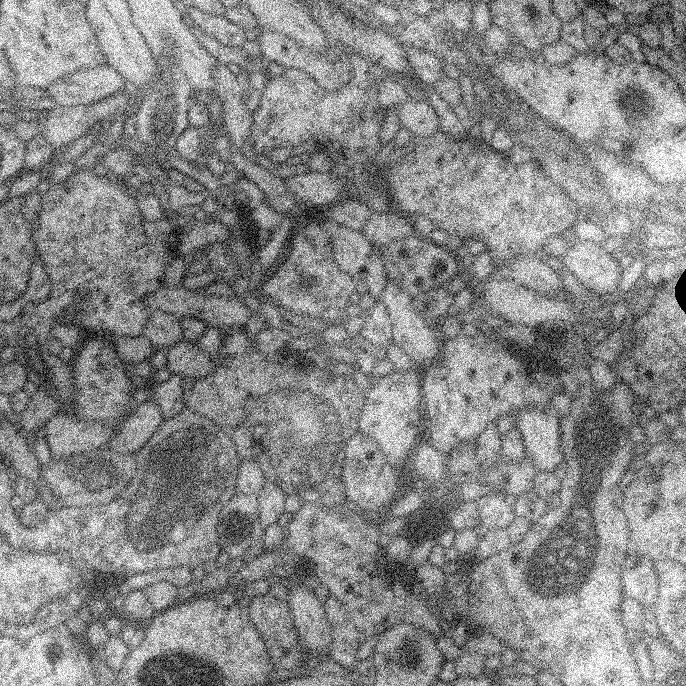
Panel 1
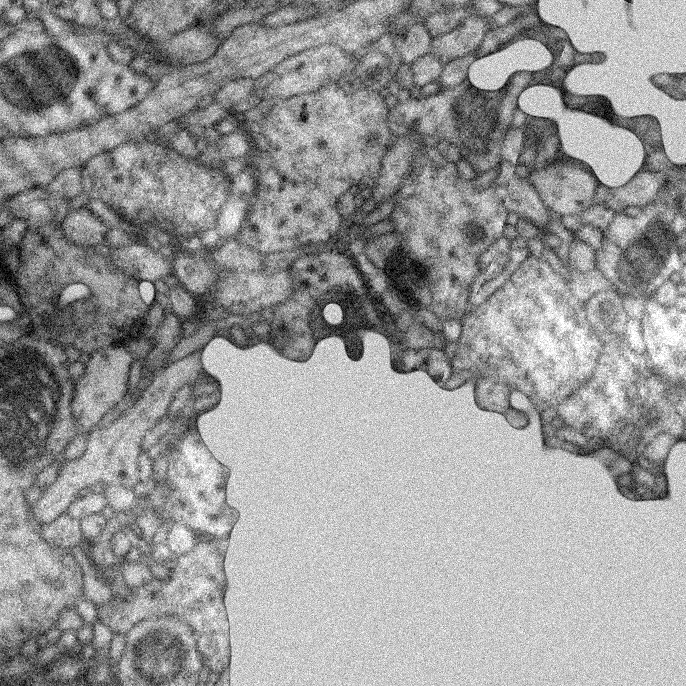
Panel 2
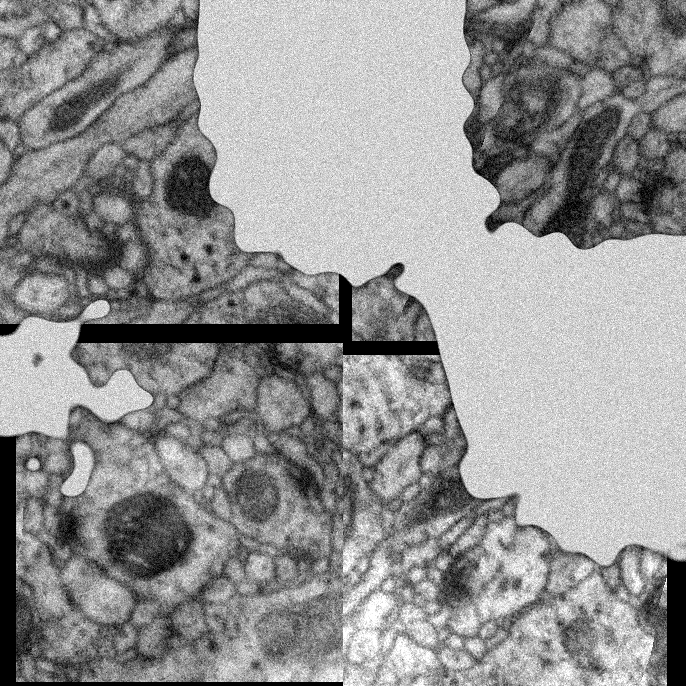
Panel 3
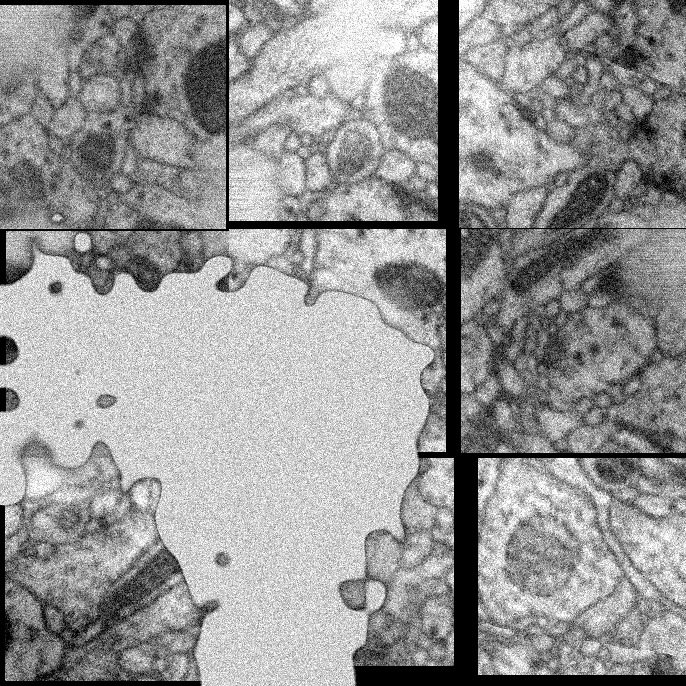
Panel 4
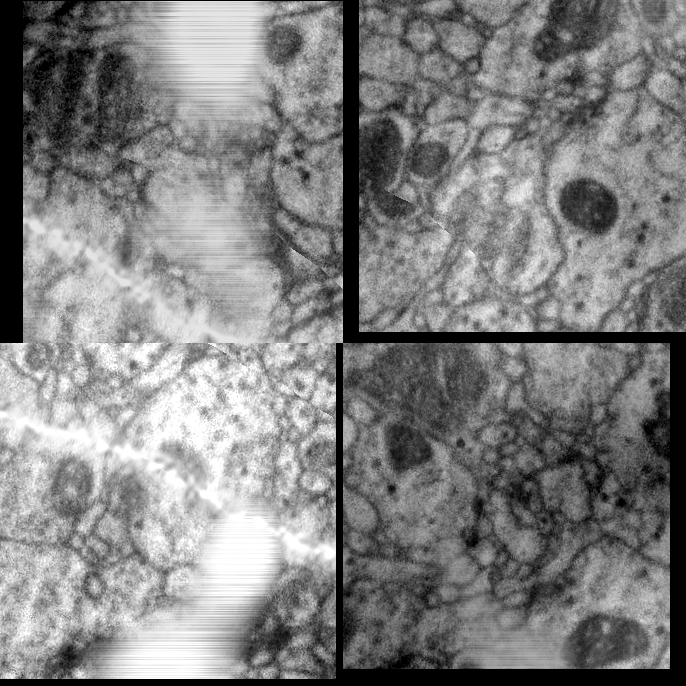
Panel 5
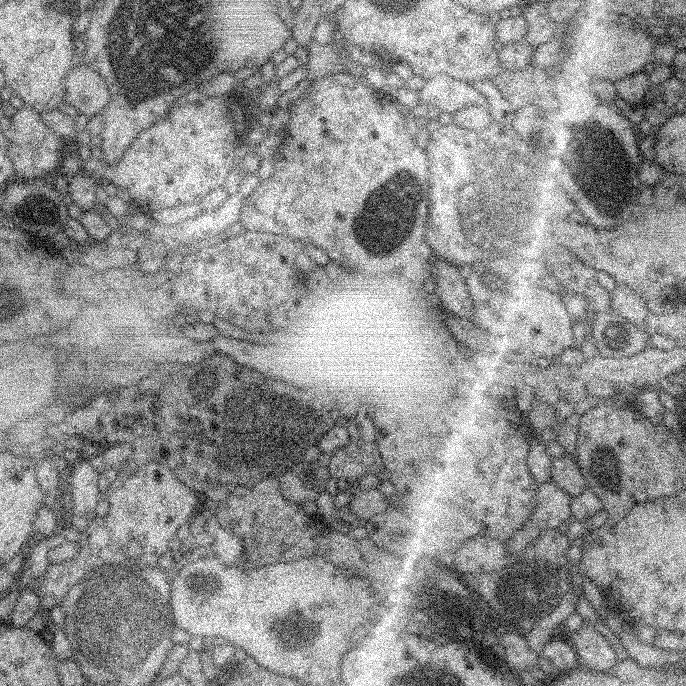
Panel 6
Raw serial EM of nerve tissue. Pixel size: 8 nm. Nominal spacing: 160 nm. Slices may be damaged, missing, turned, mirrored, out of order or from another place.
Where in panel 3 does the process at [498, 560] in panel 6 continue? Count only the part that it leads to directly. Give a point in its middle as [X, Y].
[188, 620]

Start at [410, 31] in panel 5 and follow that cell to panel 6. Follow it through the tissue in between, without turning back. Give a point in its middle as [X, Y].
[539, 29]

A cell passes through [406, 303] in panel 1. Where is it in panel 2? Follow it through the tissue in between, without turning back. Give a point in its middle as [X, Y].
[109, 459]

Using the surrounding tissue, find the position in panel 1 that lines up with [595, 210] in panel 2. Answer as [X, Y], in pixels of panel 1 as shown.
[42, 100]

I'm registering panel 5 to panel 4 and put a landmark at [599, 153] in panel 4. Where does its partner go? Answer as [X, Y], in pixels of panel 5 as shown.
[463, 635]

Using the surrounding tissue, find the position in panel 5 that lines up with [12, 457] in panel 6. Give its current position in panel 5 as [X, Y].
[300, 128]

